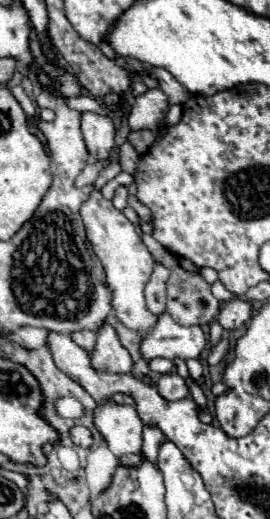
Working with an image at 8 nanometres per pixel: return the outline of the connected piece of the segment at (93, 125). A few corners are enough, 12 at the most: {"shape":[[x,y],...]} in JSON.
{"shape":[[82,114],[88,154],[106,160],[114,148],[108,116]]}

